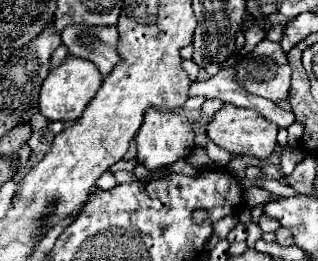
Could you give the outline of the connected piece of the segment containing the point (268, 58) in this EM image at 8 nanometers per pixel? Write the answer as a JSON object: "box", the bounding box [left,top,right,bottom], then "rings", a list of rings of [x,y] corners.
{"box":[238,40,290,102],"rings":[[[262,40],[260,44],[256,44],[254,52],[248,54],[240,64],[238,64],[238,80],[240,84],[244,84],[244,88],[248,88],[248,92],[268,98],[272,102],[280,102],[286,100],[288,90],[290,90],[290,64],[286,58],[286,52],[282,50],[280,42],[272,42],[272,40]]]}

